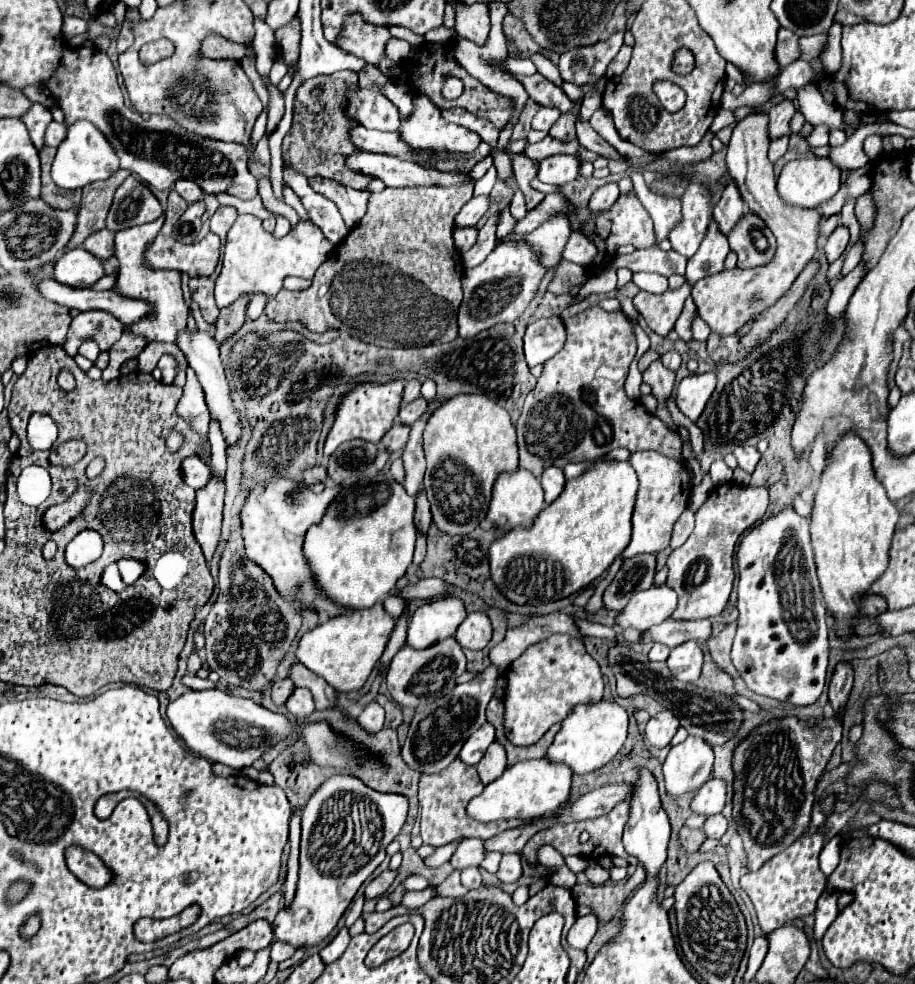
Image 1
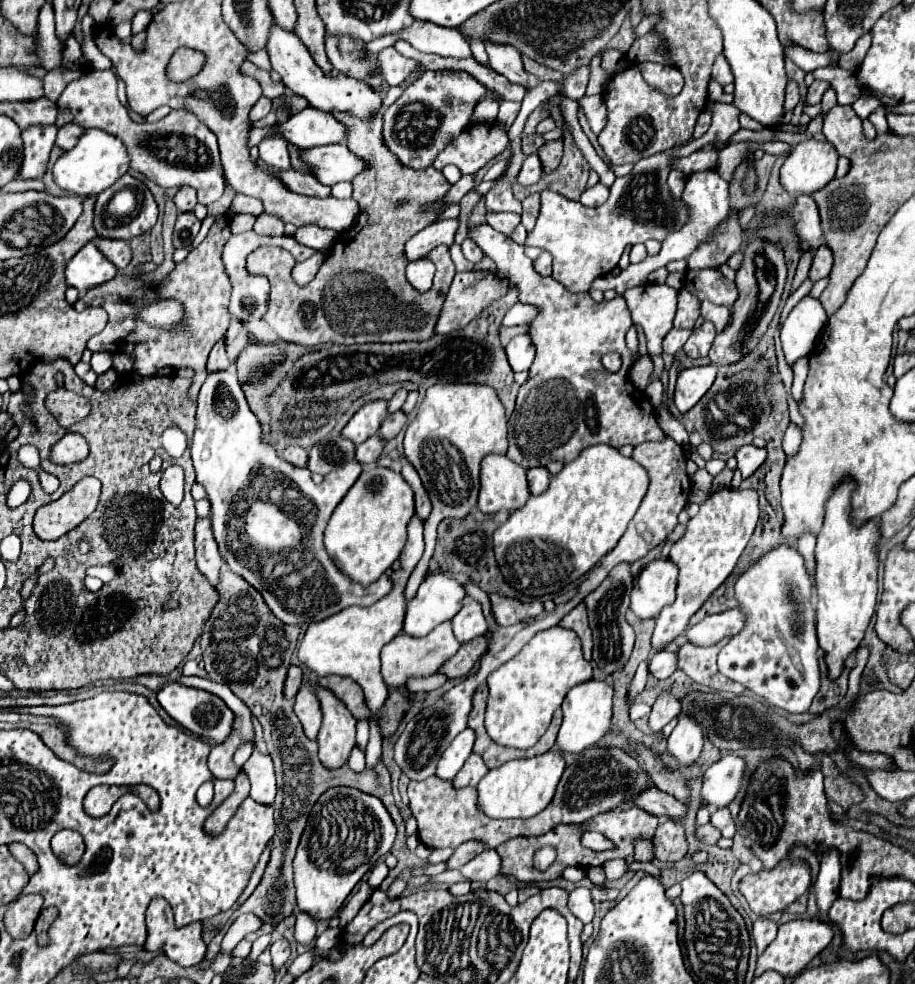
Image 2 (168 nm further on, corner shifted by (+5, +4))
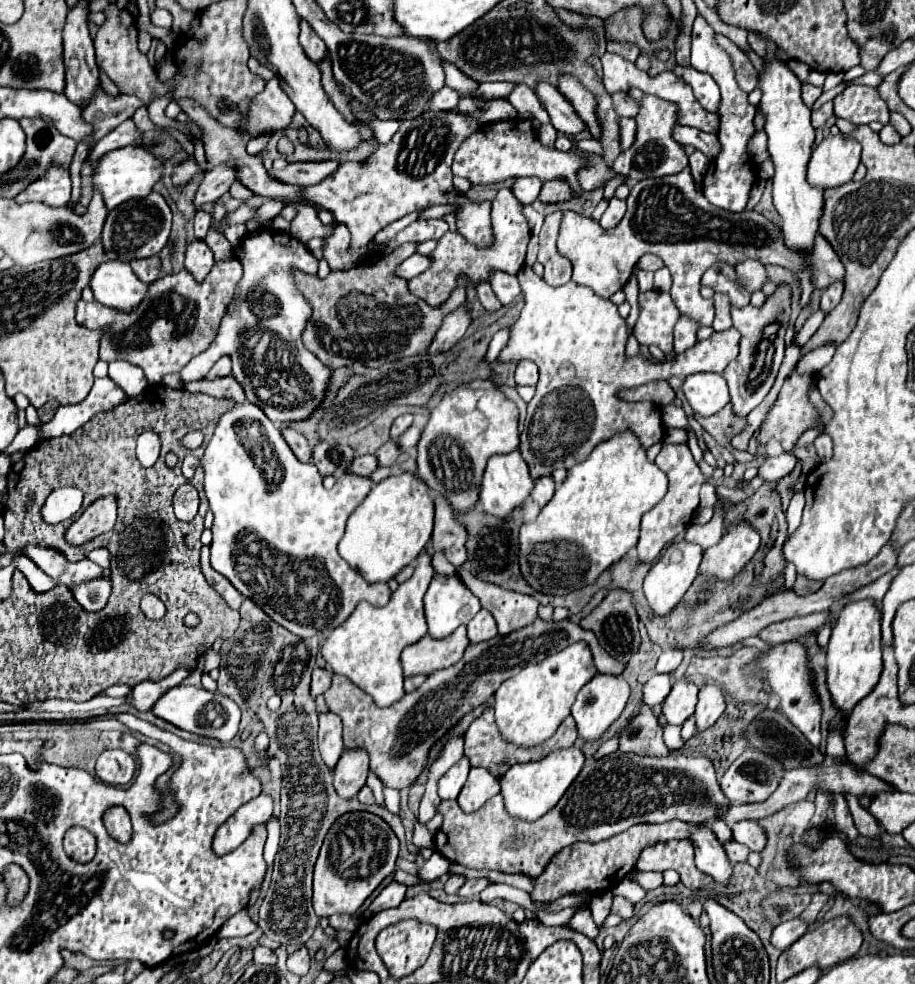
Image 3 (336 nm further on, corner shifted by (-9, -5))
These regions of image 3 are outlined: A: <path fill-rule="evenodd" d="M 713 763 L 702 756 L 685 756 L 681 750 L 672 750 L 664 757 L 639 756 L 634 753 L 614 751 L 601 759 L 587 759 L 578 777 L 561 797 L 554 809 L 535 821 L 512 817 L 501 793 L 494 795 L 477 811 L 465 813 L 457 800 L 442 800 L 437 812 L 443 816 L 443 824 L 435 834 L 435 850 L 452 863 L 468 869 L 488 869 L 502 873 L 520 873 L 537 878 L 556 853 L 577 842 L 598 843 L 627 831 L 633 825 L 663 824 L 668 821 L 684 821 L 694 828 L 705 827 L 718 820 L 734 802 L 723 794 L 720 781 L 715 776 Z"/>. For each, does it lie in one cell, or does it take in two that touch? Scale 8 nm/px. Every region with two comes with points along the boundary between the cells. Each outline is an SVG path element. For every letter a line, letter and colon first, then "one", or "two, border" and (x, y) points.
A: one

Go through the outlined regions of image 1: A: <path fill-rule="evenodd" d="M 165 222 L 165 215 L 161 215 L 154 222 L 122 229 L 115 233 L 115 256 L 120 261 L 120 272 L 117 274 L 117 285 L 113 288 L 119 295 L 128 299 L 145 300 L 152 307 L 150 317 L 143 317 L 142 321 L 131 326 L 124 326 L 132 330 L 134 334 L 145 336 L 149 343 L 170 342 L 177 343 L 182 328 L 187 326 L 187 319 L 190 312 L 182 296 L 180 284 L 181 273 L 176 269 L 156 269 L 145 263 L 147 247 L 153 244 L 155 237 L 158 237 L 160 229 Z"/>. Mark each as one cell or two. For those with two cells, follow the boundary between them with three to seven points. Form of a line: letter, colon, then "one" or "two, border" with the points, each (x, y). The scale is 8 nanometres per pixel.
A: one

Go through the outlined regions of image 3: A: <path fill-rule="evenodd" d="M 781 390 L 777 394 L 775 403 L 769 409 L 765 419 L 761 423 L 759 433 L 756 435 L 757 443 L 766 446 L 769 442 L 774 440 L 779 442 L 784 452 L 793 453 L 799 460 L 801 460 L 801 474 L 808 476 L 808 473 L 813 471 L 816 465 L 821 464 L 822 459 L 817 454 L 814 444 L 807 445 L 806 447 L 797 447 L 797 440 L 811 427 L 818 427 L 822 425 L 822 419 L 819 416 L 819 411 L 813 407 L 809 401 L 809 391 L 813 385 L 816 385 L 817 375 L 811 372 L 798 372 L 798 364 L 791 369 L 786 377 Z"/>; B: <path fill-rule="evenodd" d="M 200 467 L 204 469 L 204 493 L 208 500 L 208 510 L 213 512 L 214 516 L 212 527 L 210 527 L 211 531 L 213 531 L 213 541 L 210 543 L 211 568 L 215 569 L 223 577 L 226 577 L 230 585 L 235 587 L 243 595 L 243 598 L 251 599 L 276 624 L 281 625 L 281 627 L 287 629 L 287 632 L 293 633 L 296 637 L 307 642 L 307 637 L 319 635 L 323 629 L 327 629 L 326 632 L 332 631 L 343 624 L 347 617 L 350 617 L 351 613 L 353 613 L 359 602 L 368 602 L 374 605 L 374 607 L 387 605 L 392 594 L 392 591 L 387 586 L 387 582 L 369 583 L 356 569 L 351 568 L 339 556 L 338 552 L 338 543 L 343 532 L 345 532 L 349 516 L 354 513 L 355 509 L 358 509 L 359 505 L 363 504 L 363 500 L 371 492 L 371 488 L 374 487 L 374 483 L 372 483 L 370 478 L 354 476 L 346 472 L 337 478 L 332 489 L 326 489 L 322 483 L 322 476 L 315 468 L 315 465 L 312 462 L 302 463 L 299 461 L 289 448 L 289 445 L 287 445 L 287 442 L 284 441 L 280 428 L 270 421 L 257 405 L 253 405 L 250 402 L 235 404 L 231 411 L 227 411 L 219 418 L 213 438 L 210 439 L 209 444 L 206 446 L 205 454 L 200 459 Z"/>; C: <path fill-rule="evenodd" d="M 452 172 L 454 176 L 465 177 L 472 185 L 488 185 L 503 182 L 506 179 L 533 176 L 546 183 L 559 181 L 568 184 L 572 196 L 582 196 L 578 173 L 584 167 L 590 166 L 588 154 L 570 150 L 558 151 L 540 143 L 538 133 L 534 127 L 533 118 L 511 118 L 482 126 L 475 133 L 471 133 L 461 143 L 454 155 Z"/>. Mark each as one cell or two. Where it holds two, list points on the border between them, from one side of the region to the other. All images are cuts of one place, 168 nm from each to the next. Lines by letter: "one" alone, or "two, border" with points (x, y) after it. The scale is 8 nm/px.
A: one
B: one
C: one

